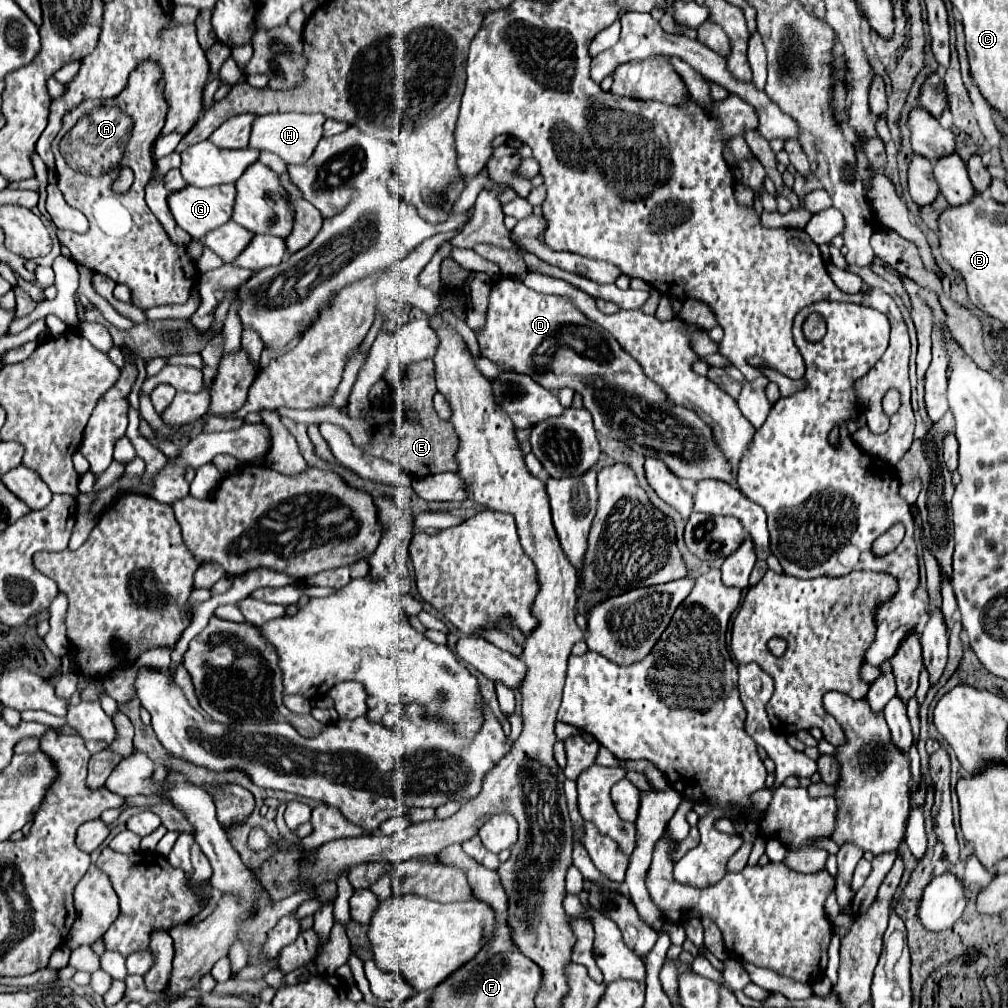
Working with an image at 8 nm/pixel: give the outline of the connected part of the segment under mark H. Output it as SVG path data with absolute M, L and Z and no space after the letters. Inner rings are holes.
M272 113L272 115L260 115L254 121L252 135L250 135L250 147L258 151L270 151L278 157L282 157L286 163L300 165L308 161L312 151L316 149L318 141L322 139L322 125L326 117L318 113Z

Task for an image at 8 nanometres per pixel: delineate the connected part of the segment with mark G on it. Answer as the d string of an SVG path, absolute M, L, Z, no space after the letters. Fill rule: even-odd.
M216 185L216 187L184 187L182 191L176 191L168 197L170 211L176 219L176 223L192 235L192 239L204 239L208 231L214 231L216 227L222 227L224 223L230 221L232 209L234 209L234 197L236 197L236 187L234 185Z

